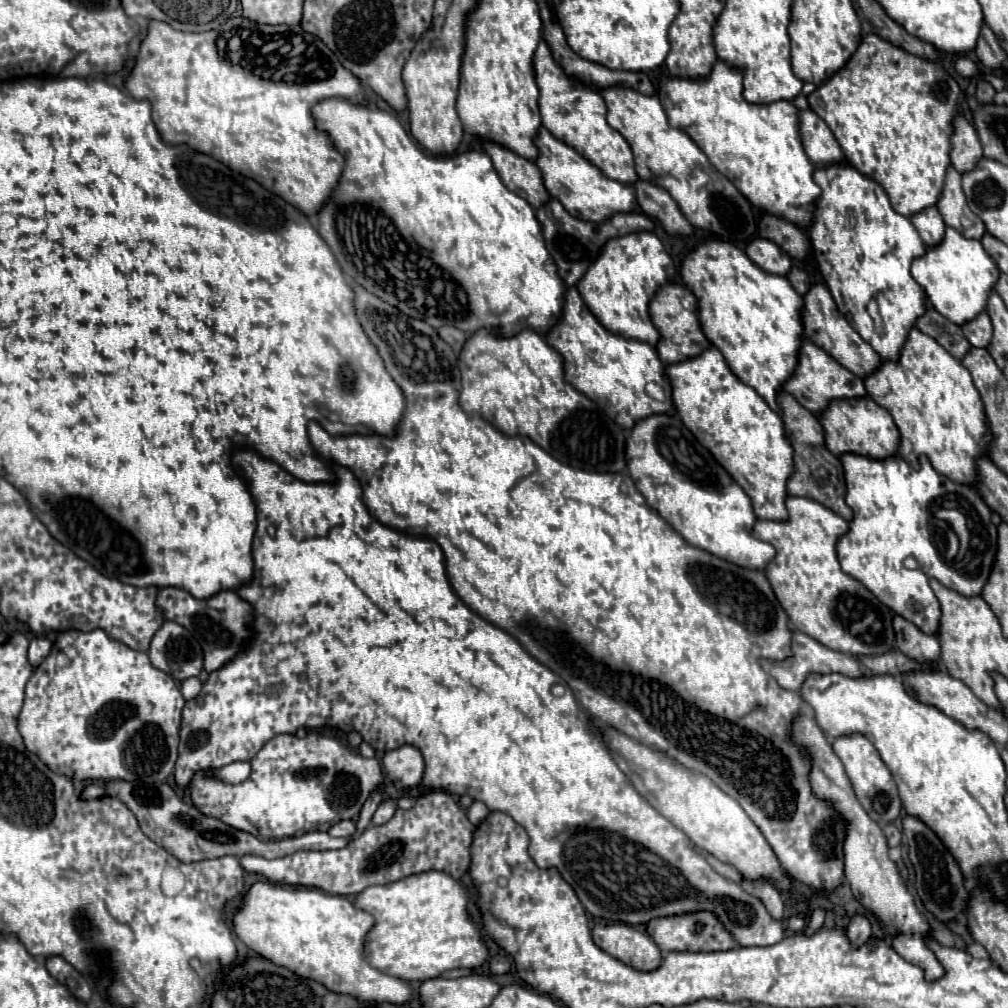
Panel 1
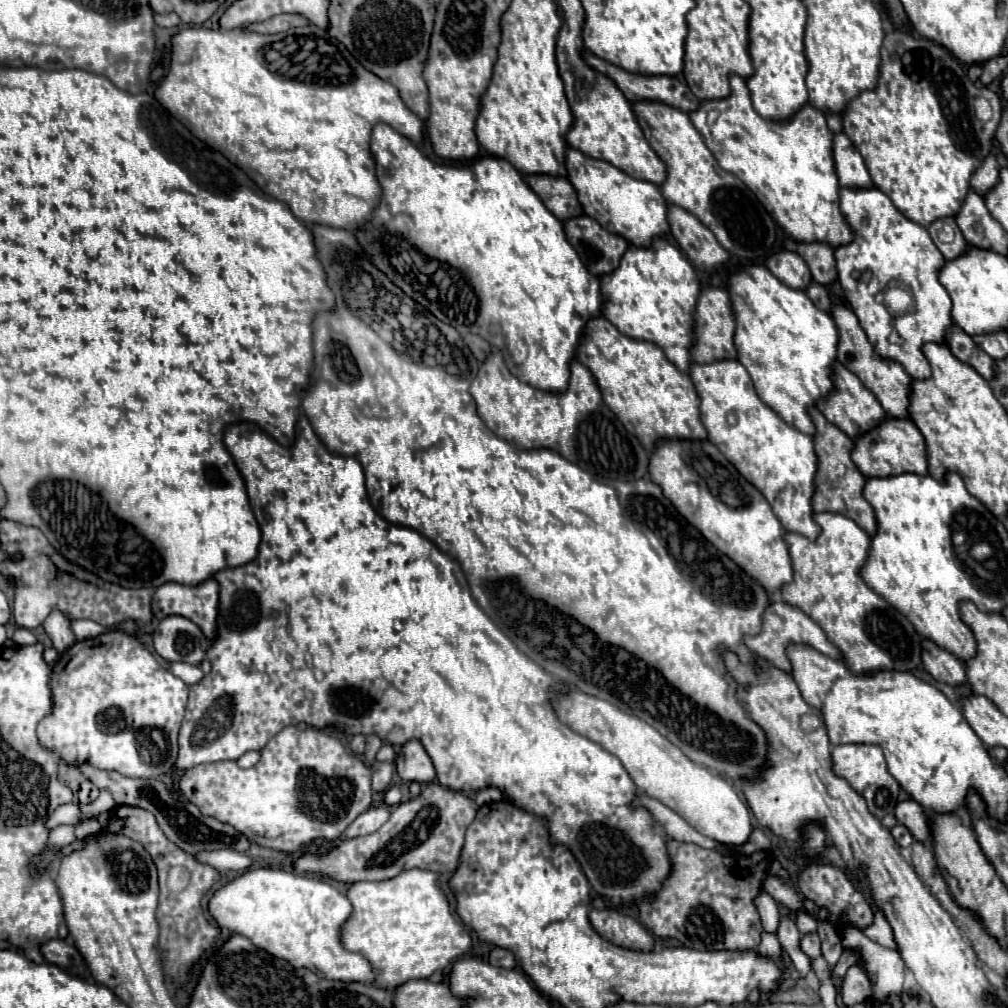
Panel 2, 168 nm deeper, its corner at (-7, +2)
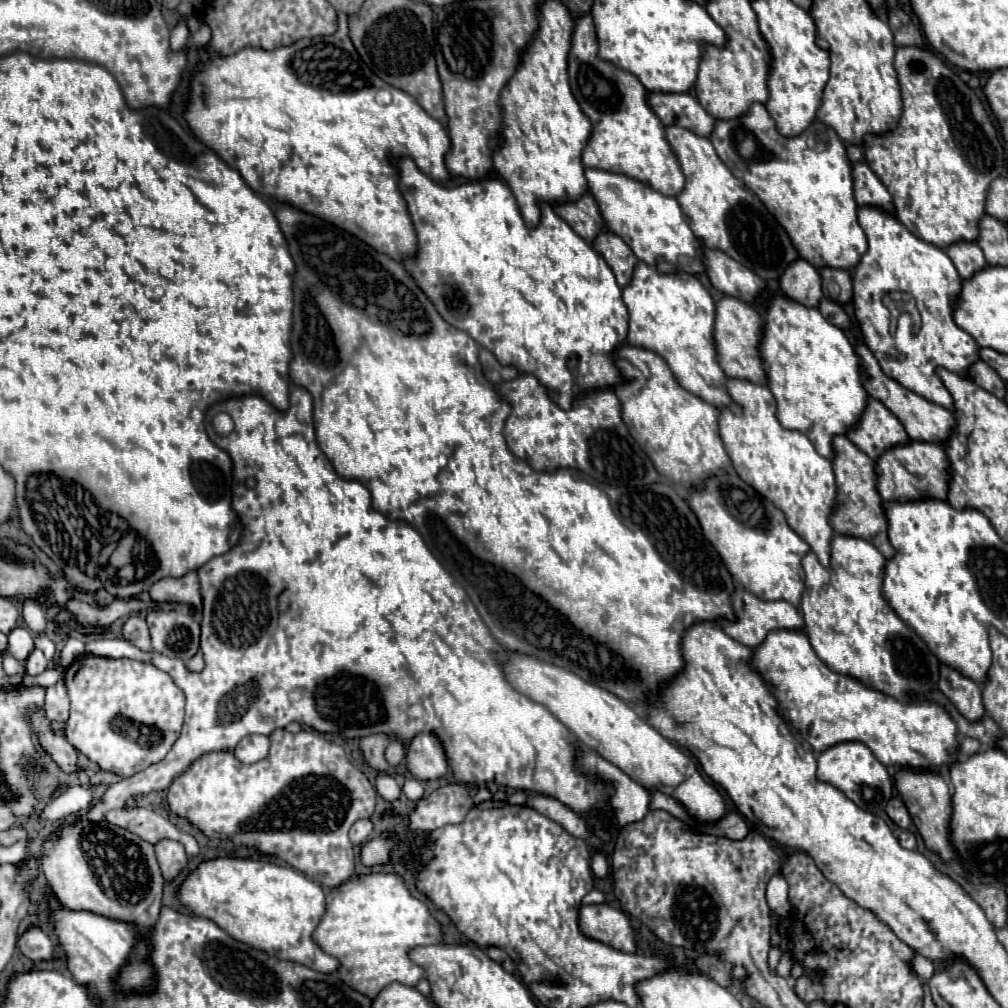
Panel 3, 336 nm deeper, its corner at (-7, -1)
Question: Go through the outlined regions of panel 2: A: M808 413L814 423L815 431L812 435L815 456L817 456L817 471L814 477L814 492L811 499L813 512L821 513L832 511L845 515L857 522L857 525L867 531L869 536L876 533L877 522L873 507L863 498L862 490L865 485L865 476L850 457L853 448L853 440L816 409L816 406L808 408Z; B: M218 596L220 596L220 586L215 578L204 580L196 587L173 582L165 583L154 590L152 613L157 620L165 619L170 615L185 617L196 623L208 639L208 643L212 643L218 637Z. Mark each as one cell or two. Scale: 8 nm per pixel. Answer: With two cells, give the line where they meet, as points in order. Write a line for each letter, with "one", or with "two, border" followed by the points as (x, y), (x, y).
A: one
B: one

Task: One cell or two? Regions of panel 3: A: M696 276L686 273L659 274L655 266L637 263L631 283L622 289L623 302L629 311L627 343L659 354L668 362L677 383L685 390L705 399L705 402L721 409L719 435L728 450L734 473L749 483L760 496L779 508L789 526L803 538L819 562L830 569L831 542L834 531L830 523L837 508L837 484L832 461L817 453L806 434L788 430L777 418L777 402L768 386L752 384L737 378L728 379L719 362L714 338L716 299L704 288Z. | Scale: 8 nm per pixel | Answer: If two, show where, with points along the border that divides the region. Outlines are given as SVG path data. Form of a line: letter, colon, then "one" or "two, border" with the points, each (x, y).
A: two, border (728, 379), (726, 390), (741, 406), (741, 410), (736, 413), (728, 407), (721, 409)

